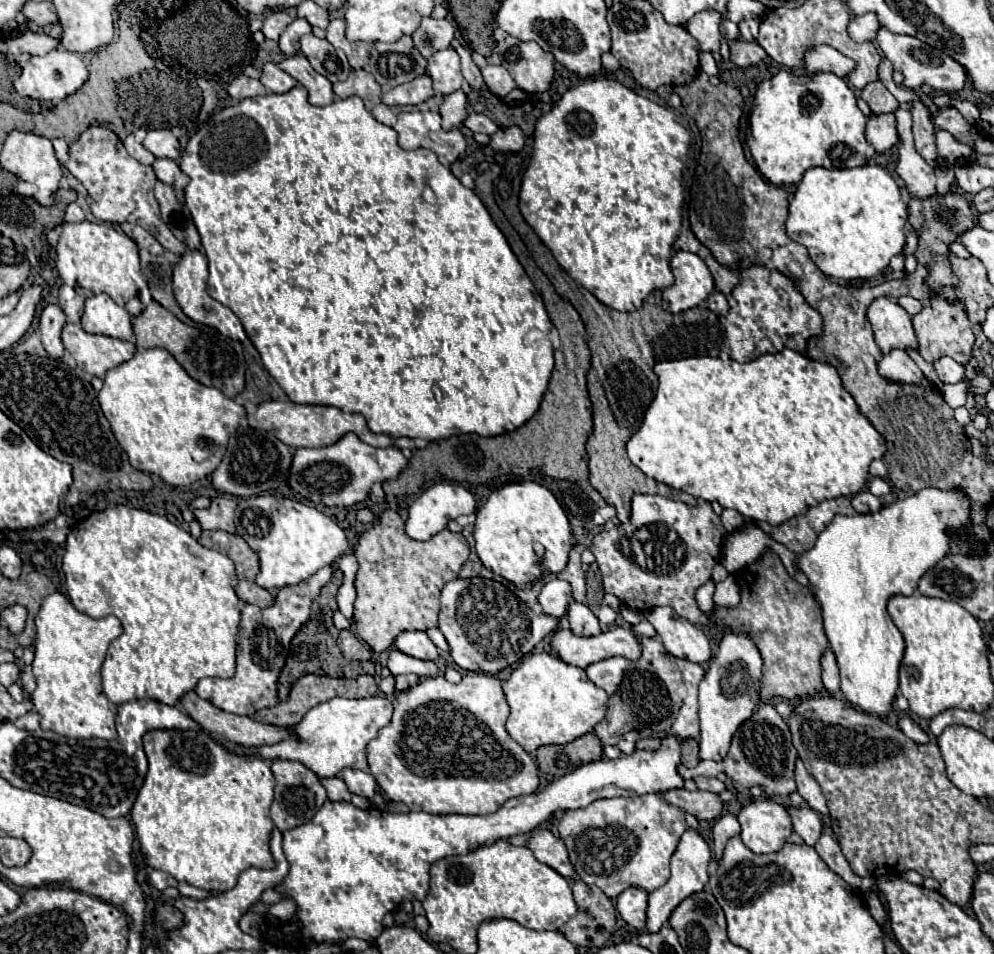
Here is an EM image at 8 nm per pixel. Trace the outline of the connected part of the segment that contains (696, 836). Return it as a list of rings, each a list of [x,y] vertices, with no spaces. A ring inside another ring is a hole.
[[[687,829],[687,833],[681,837],[681,841],[677,845],[677,851],[671,857],[671,877],[669,877],[669,881],[663,887],[649,893],[645,931],[657,933],[657,929],[661,929],[669,921],[673,909],[685,897],[689,897],[693,893],[699,893],[705,887],[705,883],[709,881],[709,871],[707,871],[709,869],[709,859],[711,859],[711,849],[709,849],[705,837],[697,831],[693,831],[693,829]]]

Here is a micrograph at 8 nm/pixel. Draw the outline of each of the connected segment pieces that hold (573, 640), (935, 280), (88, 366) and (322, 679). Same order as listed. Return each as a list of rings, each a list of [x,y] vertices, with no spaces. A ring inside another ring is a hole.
[[[641,621],[639,625],[631,625],[631,627],[613,627],[609,631],[603,631],[601,635],[595,635],[595,637],[575,637],[571,631],[557,631],[553,641],[551,641],[551,647],[553,647],[553,653],[559,655],[563,661],[571,663],[571,665],[577,665],[577,667],[589,667],[591,663],[597,663],[597,661],[603,661],[603,659],[609,659],[609,657],[625,657],[629,661],[637,661],[637,657],[641,657],[641,637],[653,637],[655,635],[655,629],[649,621]]]
[[[947,193],[945,197],[935,195],[935,197],[925,199],[925,201],[909,199],[909,221],[919,231],[919,249],[915,251],[917,261],[931,267],[927,283],[933,289],[939,289],[943,285],[955,285],[957,279],[953,277],[949,261],[947,261],[947,251],[949,251],[947,243],[955,241],[957,233],[961,233],[965,229],[971,229],[975,225],[977,219],[975,219],[975,211],[971,209],[971,205],[955,193]]]
[[[67,323],[63,327],[61,339],[77,365],[95,377],[105,377],[109,369],[129,361],[135,353],[135,343],[105,335],[93,335],[75,323]]]
[[[303,675],[299,681],[295,681],[289,699],[285,703],[277,703],[275,707],[261,709],[253,715],[255,721],[269,723],[269,725],[297,725],[305,713],[313,707],[317,707],[323,701],[329,701],[333,697],[349,697],[349,699],[361,699],[361,697],[373,697],[377,695],[377,683],[371,675],[361,675],[357,679],[345,679],[345,677],[325,677],[325,675]]]

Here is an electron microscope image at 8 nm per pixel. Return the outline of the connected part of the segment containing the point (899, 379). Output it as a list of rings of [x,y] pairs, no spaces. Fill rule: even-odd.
[[[893,349],[893,353],[885,353],[879,361],[879,373],[895,383],[919,383],[923,377],[921,369],[903,349]]]

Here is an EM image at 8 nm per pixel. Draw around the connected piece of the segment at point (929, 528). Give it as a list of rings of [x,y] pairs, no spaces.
[[[925,487],[913,495],[897,499],[875,513],[865,515],[835,515],[835,519],[819,533],[813,549],[799,557],[799,567],[817,591],[817,601],[823,609],[823,625],[829,645],[837,657],[841,671],[841,691],[845,699],[865,713],[885,717],[891,711],[893,697],[899,687],[899,663],[903,659],[903,635],[887,613],[887,601],[893,595],[913,595],[917,581],[949,553],[957,533],[969,525],[969,497],[961,489]]]

